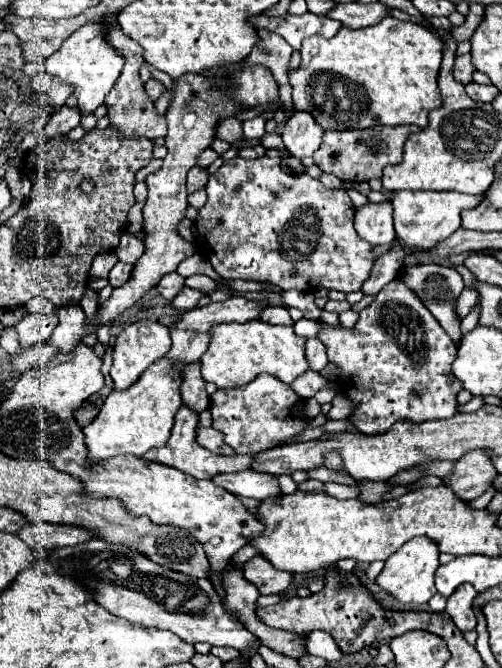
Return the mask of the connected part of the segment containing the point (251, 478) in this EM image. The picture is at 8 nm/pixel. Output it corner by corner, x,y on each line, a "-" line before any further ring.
243,470
243,472
233,472
233,474
217,474
213,478
213,484
219,488
225,488
227,492
235,496
247,496
247,498
257,498
265,500
273,496
273,492
281,494
279,484
273,476
253,472
253,470

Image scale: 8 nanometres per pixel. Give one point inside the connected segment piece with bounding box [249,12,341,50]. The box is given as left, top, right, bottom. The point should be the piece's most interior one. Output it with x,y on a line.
293,28

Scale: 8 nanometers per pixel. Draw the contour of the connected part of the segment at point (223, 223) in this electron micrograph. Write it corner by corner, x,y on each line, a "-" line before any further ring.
235,156
233,160
225,162
213,176
209,176
209,200
207,204
199,210
197,214
197,220
195,220
195,228
197,228
197,246
201,250
201,254
211,262
211,266
215,268
215,272
219,272
221,278
227,278
227,280
235,280
235,278
241,278
241,280
259,280
259,282
271,282
283,290
299,290
299,292
313,292
321,286
329,288
329,290
339,290
339,292
357,292
361,290
363,282
369,278
369,272
373,268
373,254
371,254
371,244
365,244
365,240
361,240
353,228
353,214
355,214
355,208
347,196
345,190
329,190
325,188
319,180
307,176
307,174
301,174
301,176
291,176
291,174
285,174
283,168
281,168
281,162
277,158
269,158
269,156
261,156
261,158
255,158
255,160
243,160
239,156

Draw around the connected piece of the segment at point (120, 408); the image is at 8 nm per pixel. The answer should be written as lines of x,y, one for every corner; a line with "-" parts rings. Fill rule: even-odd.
161,358
149,372
145,372
145,376
141,376
141,380
137,380
137,384
133,384
133,388
127,388
125,392
113,390
107,396
99,416
83,428
89,460
101,462
119,454
135,454
137,458
141,458
149,448
165,444
173,428
175,412
181,406
179,386
181,370
175,372
171,364

